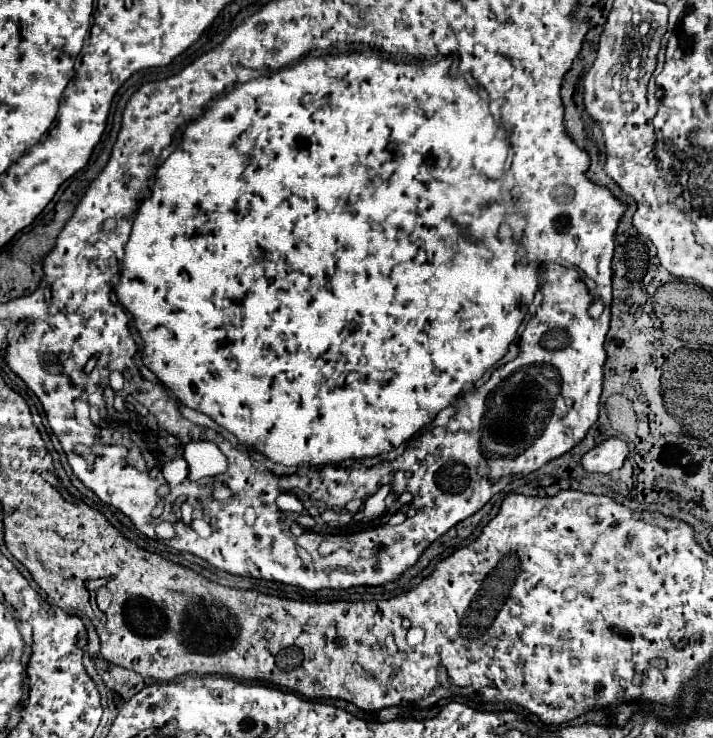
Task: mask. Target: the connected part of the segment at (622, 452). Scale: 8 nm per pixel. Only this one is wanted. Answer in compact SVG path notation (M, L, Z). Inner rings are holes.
M607 439L583 455L581 467L591 473L613 473L621 469L629 449L621 439Z

